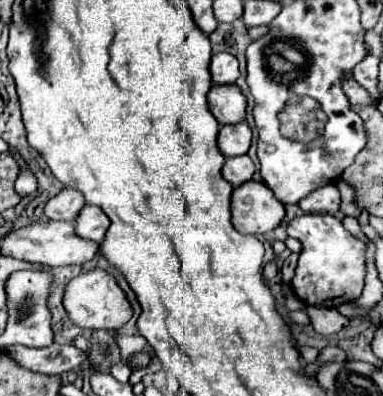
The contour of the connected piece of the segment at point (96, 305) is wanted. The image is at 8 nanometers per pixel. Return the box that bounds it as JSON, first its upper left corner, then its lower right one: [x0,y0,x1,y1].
[64,268,132,330]

